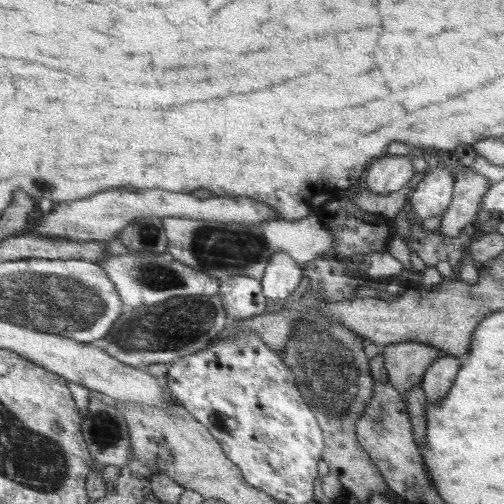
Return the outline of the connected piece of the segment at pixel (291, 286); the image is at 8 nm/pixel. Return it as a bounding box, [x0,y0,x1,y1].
[261,252,304,298]

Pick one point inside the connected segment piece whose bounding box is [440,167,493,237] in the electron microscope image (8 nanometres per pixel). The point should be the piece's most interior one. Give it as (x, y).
(470, 188)

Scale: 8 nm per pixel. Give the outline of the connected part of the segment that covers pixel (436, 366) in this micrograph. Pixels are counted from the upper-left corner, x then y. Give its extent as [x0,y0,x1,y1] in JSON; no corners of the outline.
[421,355,467,403]

